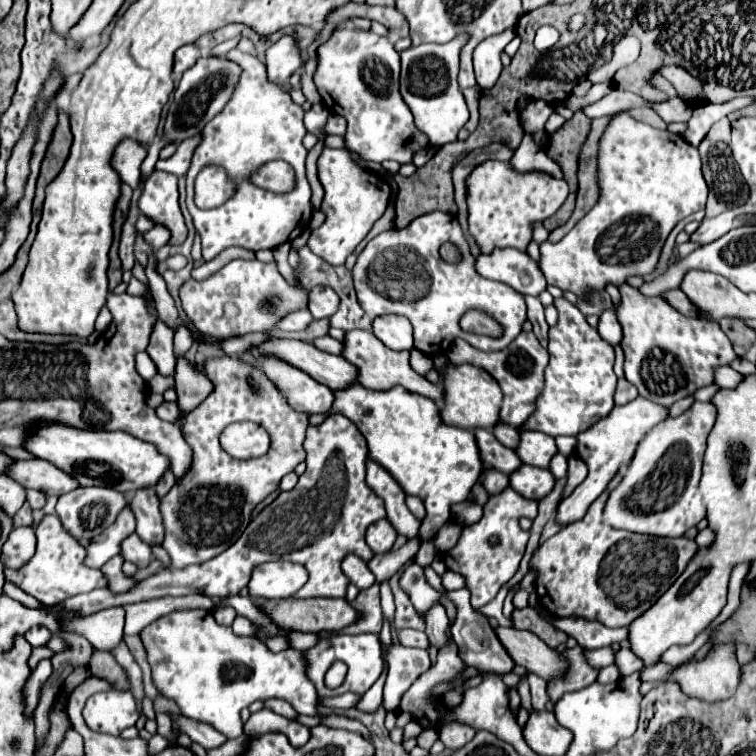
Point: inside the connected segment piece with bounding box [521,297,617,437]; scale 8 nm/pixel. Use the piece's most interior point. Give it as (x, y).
(579, 381)

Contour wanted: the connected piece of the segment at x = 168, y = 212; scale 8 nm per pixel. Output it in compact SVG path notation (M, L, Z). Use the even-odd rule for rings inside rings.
M163 171L151 173L141 189L139 211L155 225L163 225L171 231L169 245L181 245L187 239L187 227L179 209L175 175Z

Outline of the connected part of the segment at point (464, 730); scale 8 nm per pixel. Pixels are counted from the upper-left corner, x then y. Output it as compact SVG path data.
M443 723L443 727L439 727L439 739L445 743L447 749L461 749L465 743L469 743L473 737L475 737L475 729L473 727L467 727L463 723Z

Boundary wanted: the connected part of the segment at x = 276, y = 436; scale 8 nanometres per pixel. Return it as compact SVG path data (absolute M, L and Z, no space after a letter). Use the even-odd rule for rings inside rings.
M229 355L209 357L203 365L205 375L209 375L213 383L213 393L187 415L181 427L183 437L193 449L191 471L187 471L185 479L179 479L179 483L171 487L159 505L165 527L165 539L161 545L177 569L193 563L205 563L229 549L245 531L257 503L265 501L279 487L279 481L305 461L303 439L305 429L309 427L309 415L295 411L287 403L287 397L261 369ZM249 377L259 381L263 389L261 395L251 391L247 383ZM237 419L263 421L263 427L271 437L271 449L267 455L239 461L221 449L221 431Z

